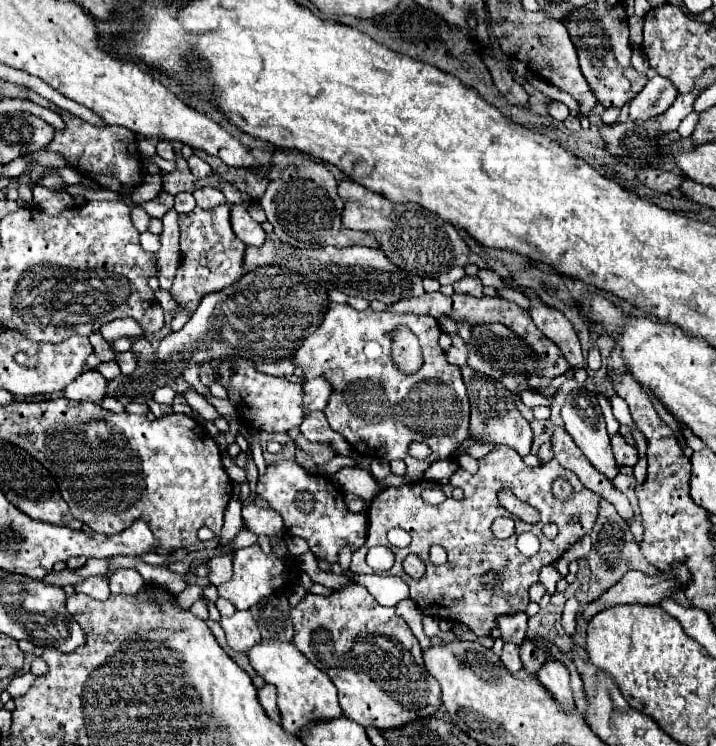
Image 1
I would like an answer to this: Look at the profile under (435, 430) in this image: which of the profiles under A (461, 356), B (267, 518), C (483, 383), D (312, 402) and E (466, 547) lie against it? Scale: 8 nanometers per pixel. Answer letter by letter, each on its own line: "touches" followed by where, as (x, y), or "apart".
A: touches (450, 363)
B: apart
C: touches (468, 400)
D: touches (328, 384)
E: touches (415, 481)

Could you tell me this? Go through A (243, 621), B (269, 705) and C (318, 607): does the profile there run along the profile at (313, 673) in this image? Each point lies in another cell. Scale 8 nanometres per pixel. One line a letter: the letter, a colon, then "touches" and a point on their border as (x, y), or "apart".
A: touches (253, 645)
B: touches (276, 699)
C: touches (323, 671)

